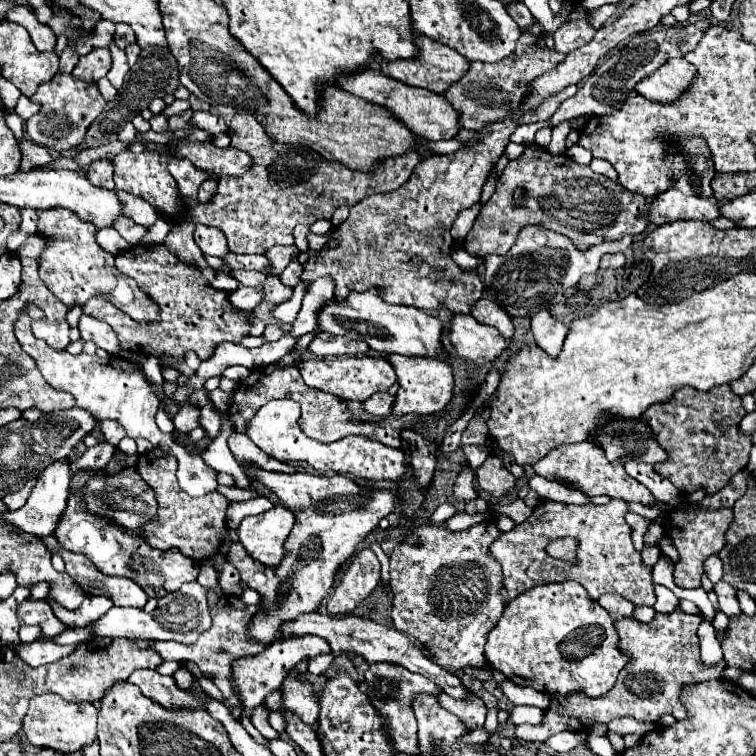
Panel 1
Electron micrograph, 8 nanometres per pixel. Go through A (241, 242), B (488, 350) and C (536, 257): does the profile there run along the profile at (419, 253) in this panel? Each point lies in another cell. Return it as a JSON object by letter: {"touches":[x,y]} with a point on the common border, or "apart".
{"A":{"touches":[388,192]},"B":{"touches":[461,313]},"C":{"touches":[483,286]}}

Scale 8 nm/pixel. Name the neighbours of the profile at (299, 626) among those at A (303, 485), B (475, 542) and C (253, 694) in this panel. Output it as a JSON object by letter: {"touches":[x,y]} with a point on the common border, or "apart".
{"A":{"touches":[291,620]},"B":{"touches":[407,634]},"C":{"touches":[312,634]}}

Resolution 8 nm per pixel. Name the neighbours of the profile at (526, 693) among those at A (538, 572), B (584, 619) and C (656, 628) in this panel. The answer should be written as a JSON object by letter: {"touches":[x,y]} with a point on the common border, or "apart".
{"A":"apart","B":{"touches":[527,686]},"C":{"touches":[549,701]}}

